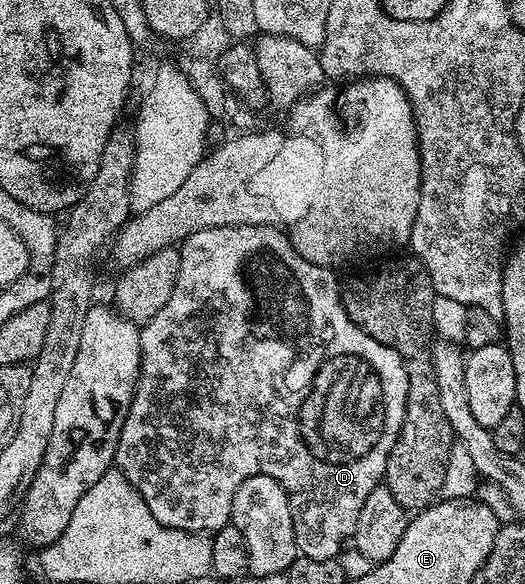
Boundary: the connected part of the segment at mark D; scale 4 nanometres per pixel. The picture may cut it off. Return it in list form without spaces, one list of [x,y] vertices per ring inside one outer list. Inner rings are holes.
[[[223,226],[222,228],[202,228],[202,232],[194,232],[189,238],[185,238],[183,242],[179,243],[178,249],[180,251],[180,263],[178,264],[178,280],[174,280],[174,292],[170,292],[170,300],[166,300],[166,305],[162,307],[162,312],[158,312],[158,316],[154,316],[149,322],[143,323],[140,332],[140,378],[136,382],[136,395],[132,398],[130,412],[122,424],[122,432],[120,433],[118,448],[116,449],[115,469],[119,470],[123,474],[124,479],[143,496],[145,504],[150,508],[154,520],[158,520],[158,524],[174,530],[189,530],[192,534],[215,532],[229,525],[232,521],[234,492],[238,492],[242,480],[246,480],[250,476],[258,476],[259,474],[270,476],[274,480],[278,480],[278,484],[282,484],[282,488],[288,493],[290,508],[292,509],[292,519],[294,520],[297,551],[303,557],[313,558],[314,560],[336,558],[339,555],[340,545],[344,541],[347,543],[352,537],[354,528],[358,524],[358,512],[362,512],[362,503],[366,501],[366,496],[370,496],[370,492],[374,492],[374,488],[383,483],[388,457],[394,448],[396,437],[399,436],[400,429],[404,423],[406,400],[408,399],[408,377],[406,376],[406,368],[404,367],[402,356],[398,356],[398,352],[394,352],[394,348],[390,348],[386,344],[374,340],[374,336],[370,336],[362,328],[358,328],[352,323],[350,316],[344,311],[344,306],[340,302],[338,278],[332,275],[335,273],[331,269],[316,266],[310,260],[302,257],[292,247],[292,242],[288,239],[287,233],[283,229],[275,226]]]

